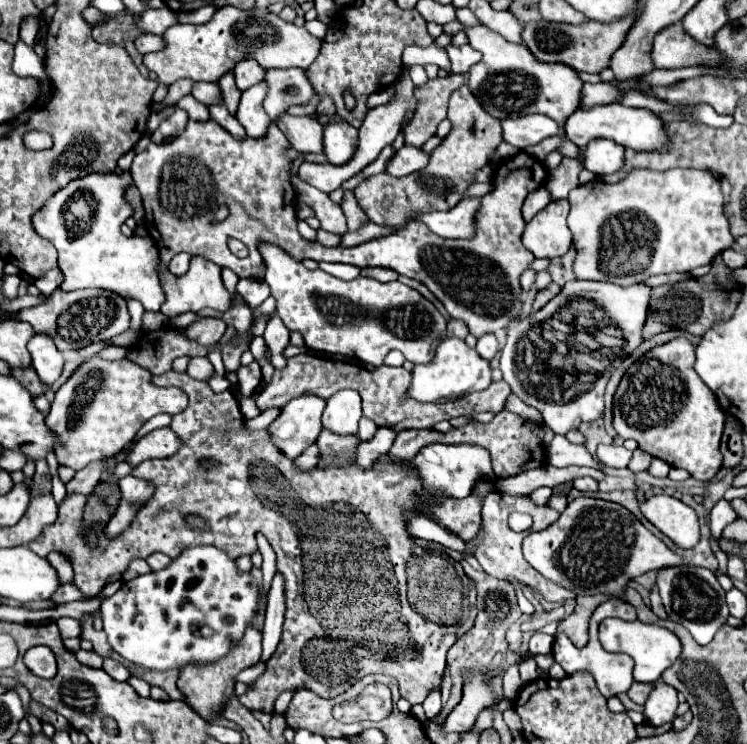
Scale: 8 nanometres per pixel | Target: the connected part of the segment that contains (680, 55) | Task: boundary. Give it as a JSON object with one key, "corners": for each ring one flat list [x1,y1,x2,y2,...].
{"corners":[[681,22,671,24,655,36,655,44,651,50,651,60,655,68,683,68,695,64,713,64,721,62,717,52,707,52,703,44,695,42,681,26]]}

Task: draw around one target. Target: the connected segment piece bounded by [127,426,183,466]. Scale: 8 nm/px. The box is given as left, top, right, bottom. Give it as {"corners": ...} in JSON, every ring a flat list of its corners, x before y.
{"corners":[[165,426,165,428,157,428,153,432,149,432,147,436,143,436,137,446,133,448,133,452,129,454,127,462,137,466,141,462,145,462,147,458,163,458,163,456,173,456,177,452,177,448,181,448,181,440,179,436,175,436,175,432]]}

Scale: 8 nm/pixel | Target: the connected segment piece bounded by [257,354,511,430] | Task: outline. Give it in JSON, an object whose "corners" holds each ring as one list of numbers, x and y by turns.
{"corners":[[297,354,287,360,287,366,283,370,275,370,273,380,257,396,257,408,261,412,267,408,283,408,287,402,291,402,297,396,303,396,305,392,313,392,315,396,327,400,331,394,343,388,351,388,351,390,357,390,363,398,363,416,365,418,373,420,377,426,391,426,395,430,407,430,407,428,433,428,441,420,451,420,457,416,471,416,477,412,497,414,503,410,503,404,507,396,511,394,505,380,499,380,499,382,493,382,483,392,473,392,453,402,421,404,415,400,407,400,407,402,401,400,409,382,411,382,411,372,407,372,405,368,391,368,383,364,375,372,369,372,358,363,321,358,313,354]]}

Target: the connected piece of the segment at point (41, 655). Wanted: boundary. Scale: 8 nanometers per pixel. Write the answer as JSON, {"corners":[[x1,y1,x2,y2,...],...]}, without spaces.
{"corners":[[33,646,25,652,23,656,25,666,41,676,41,678,53,678,57,672,57,664,55,664,55,654,47,648,47,646]]}

